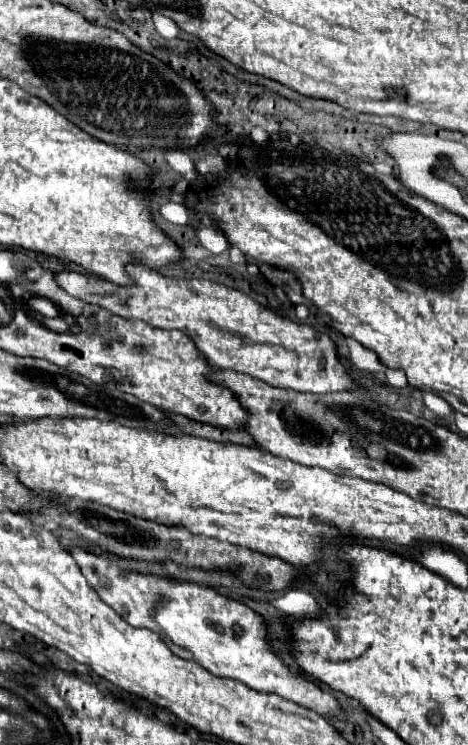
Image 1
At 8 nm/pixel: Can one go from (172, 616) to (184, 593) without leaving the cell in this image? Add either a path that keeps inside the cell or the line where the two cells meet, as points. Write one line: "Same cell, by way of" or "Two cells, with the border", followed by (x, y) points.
Same cell, by way of (178, 607)

